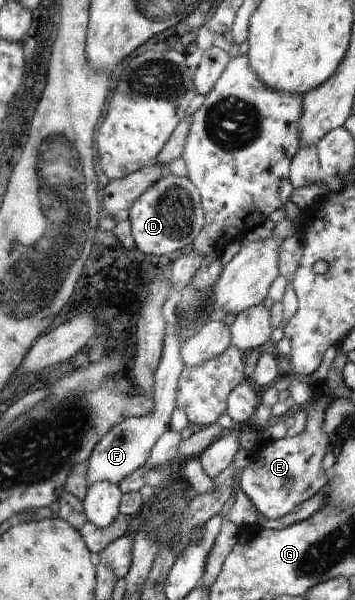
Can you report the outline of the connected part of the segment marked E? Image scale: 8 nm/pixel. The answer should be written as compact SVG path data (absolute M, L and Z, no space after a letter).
M319 393L311 405L303 407L307 409L304 431L294 437L280 438L258 447L249 465L240 473L237 486L249 497L263 520L281 519L297 505L313 497L327 483L327 475L321 467L321 461L329 443L327 434L322 429L329 403L330 398Z

